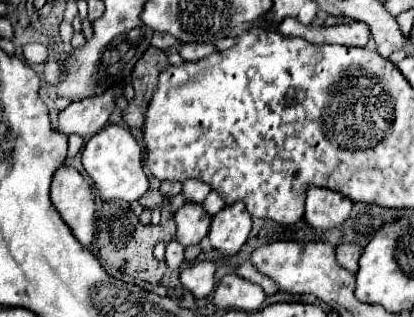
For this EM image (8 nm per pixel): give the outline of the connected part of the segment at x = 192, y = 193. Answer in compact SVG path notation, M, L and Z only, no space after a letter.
M186 181L182 189L182 195L190 203L202 203L208 193L210 193L210 185L206 185L204 181Z

